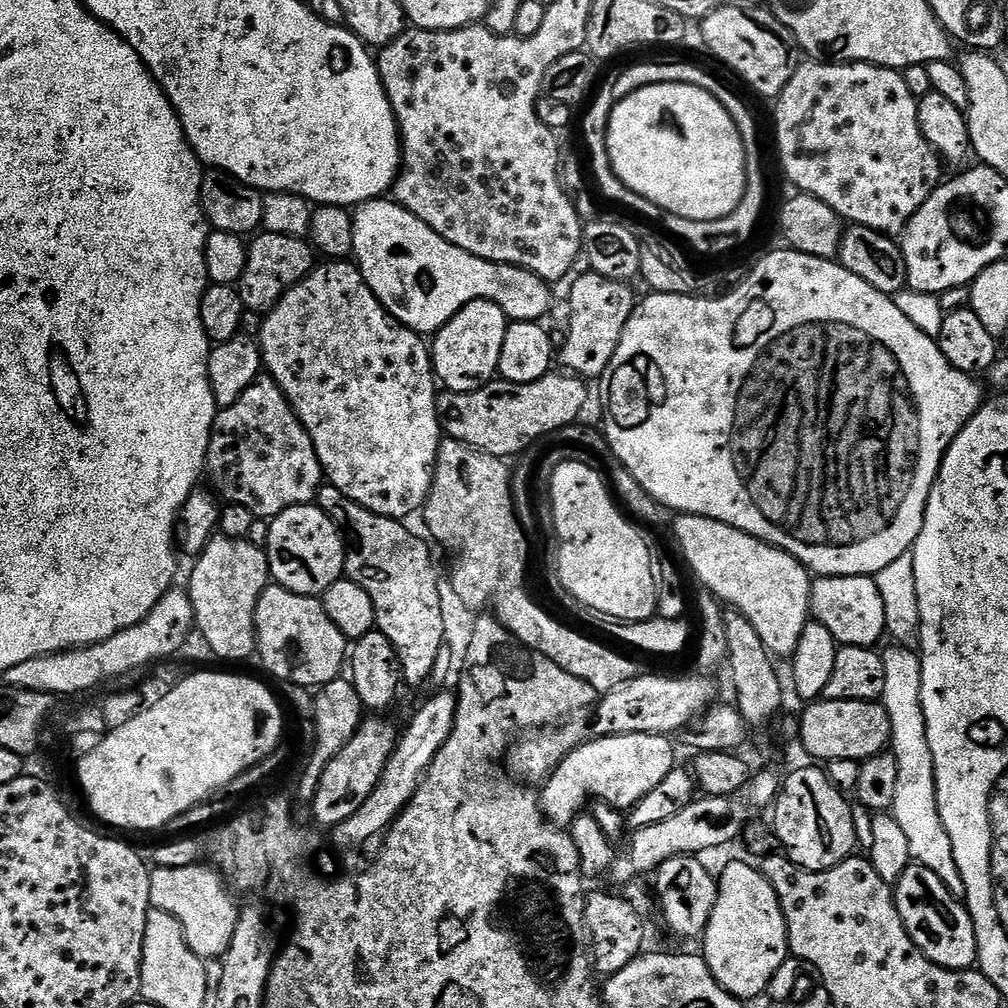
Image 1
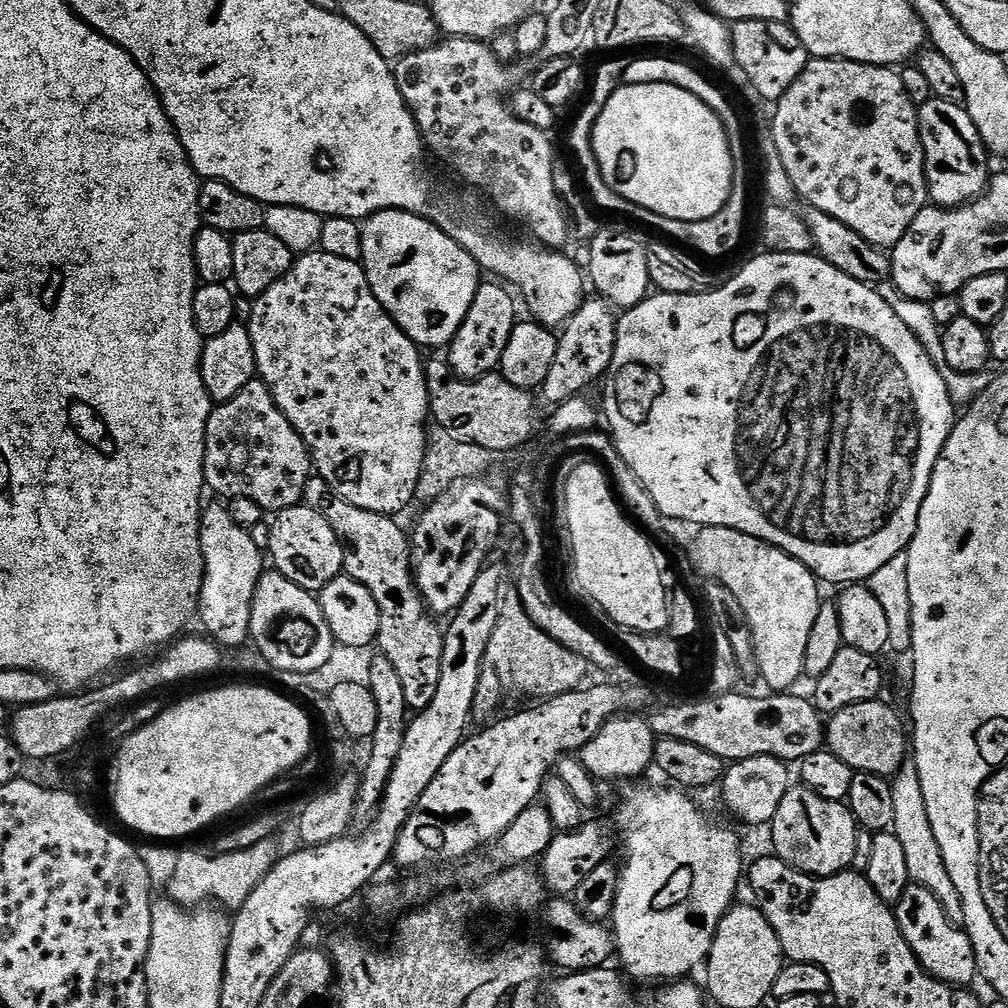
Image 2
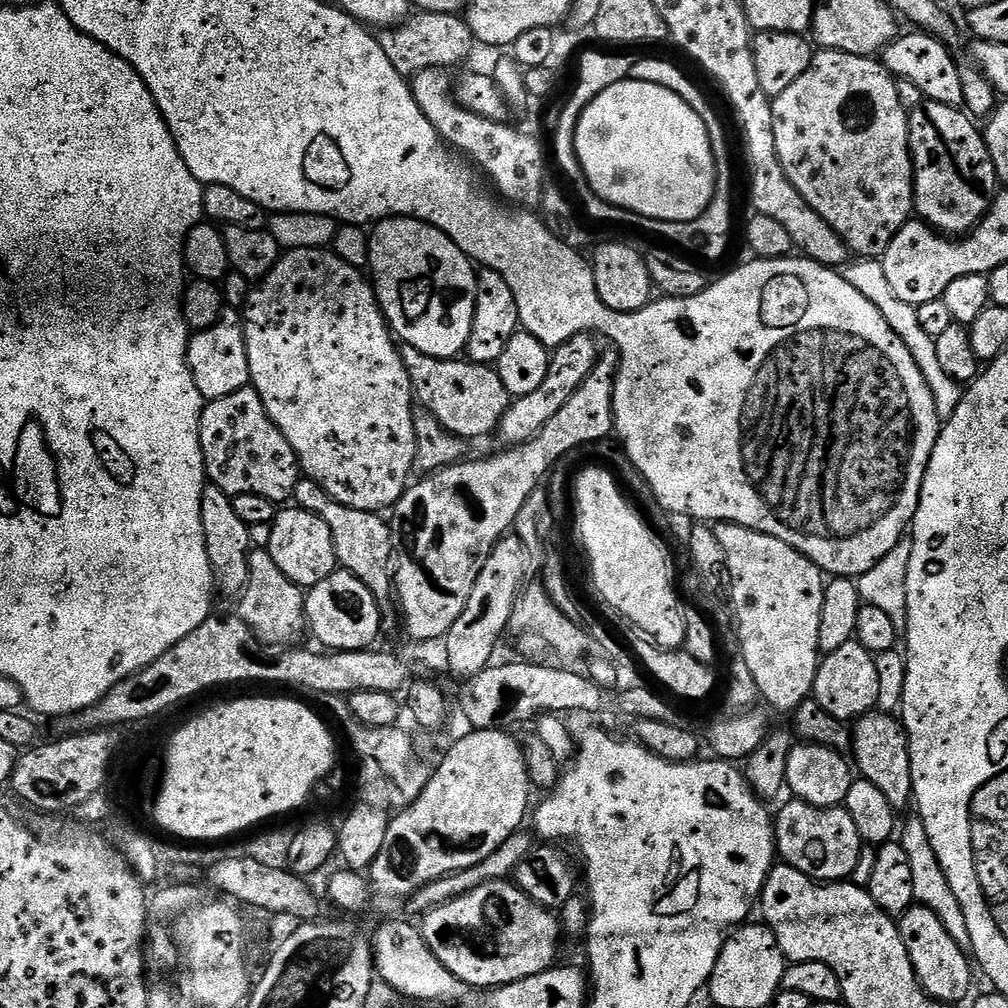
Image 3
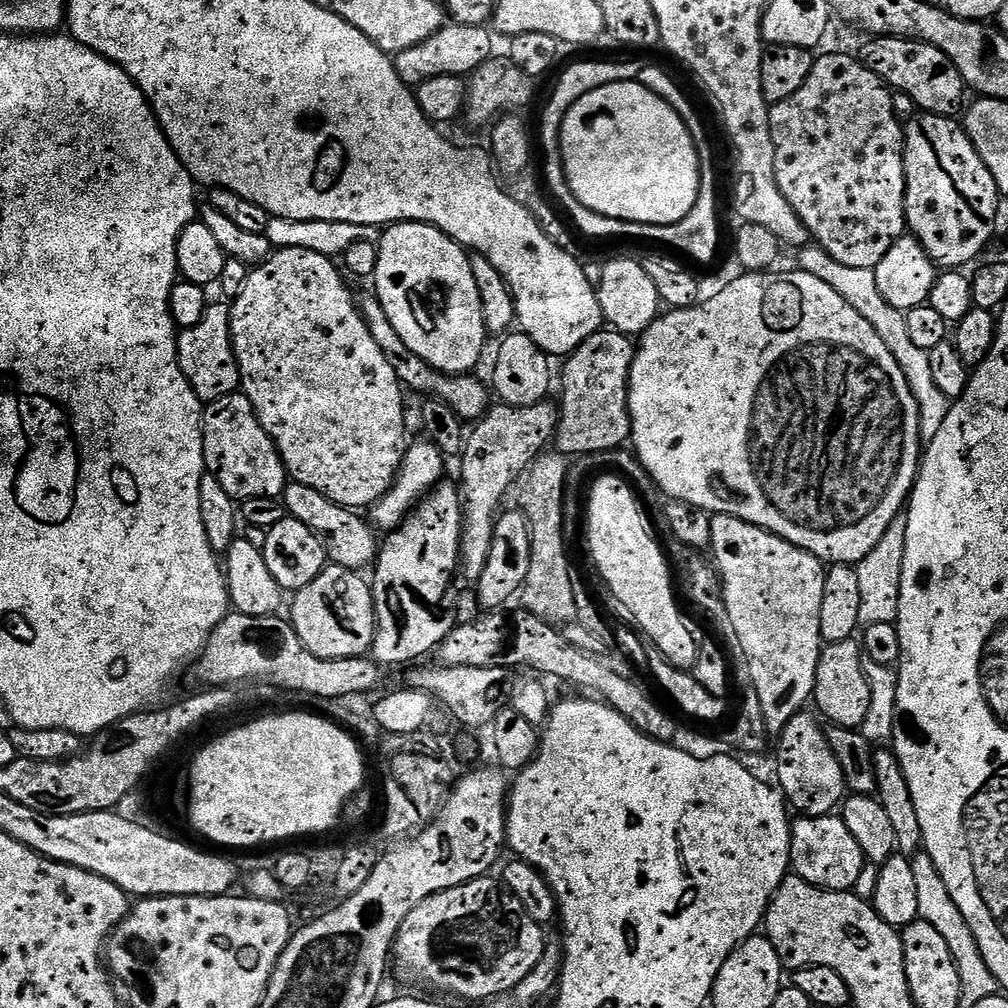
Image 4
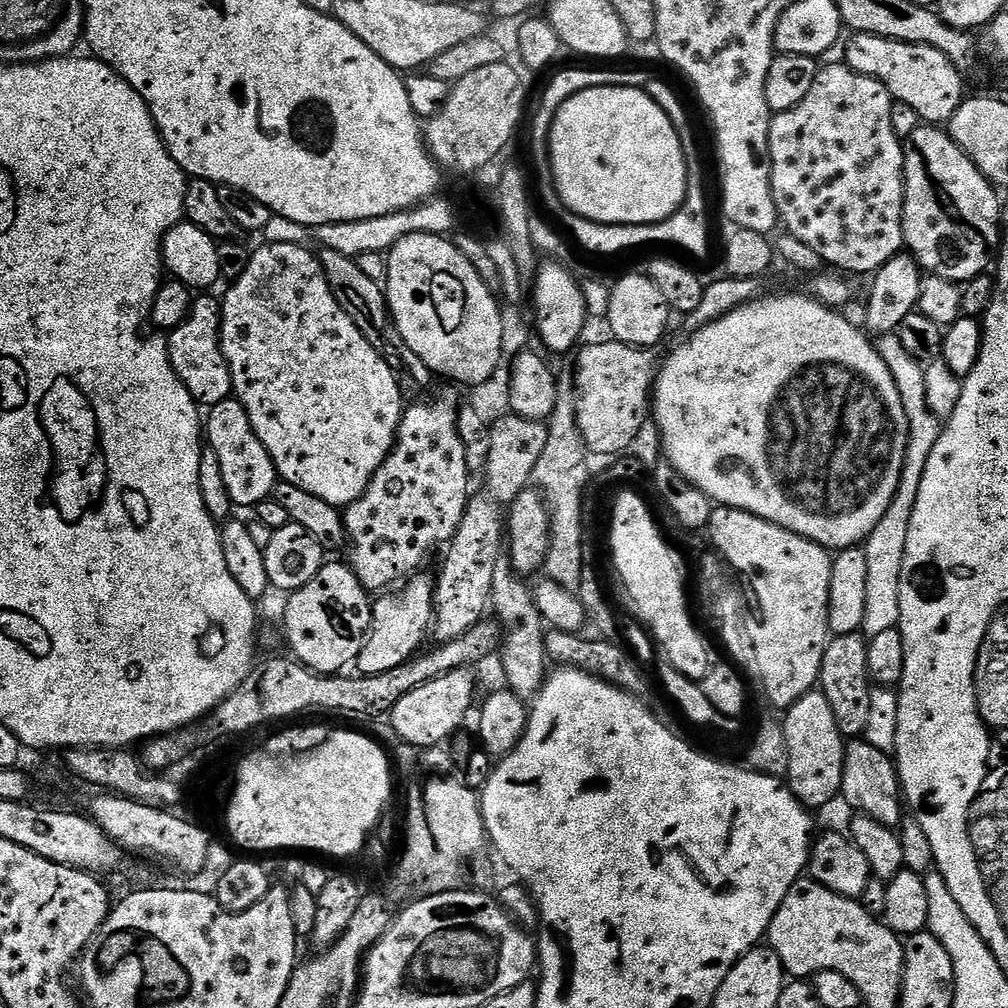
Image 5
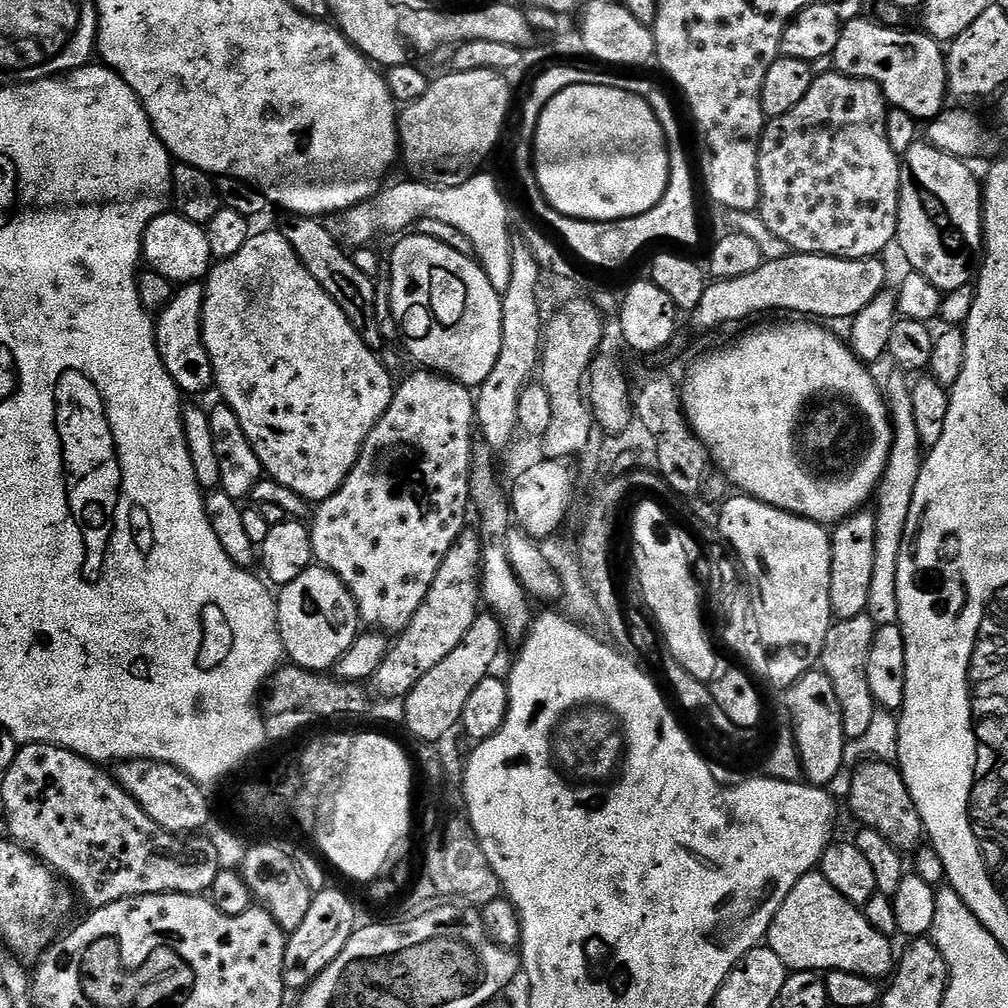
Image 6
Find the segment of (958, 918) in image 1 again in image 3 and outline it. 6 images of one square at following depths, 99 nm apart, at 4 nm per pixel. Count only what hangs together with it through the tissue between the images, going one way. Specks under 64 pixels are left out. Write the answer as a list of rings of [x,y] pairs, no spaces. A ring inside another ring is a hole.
[[[913,906],[903,916],[899,917],[898,923],[902,934],[902,942],[906,942],[906,954],[910,954],[912,968],[916,971],[918,982],[924,987],[926,995],[932,997],[933,1000],[941,1000],[946,1006],[952,1006],[959,1000],[966,999],[965,1001],[967,1001],[969,999],[968,991],[972,988],[972,968],[974,972],[974,964],[969,953],[960,948],[958,942],[954,942],[954,938],[950,938],[950,934],[946,934],[946,926],[942,926],[938,914],[934,914],[929,908]]]

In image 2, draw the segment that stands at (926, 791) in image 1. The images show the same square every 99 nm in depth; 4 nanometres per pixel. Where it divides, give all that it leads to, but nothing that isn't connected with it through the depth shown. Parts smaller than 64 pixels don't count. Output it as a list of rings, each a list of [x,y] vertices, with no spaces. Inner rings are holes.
[[[904,763],[891,781],[891,786],[894,794],[894,822],[891,831],[896,833],[898,842],[902,842],[911,883],[926,886],[926,890],[930,890],[930,894],[942,902],[942,910],[946,910],[953,924],[963,925],[962,894],[958,894],[958,886],[954,886],[954,878],[950,878],[950,870],[946,870],[938,838],[934,838],[934,826],[930,826],[930,818],[926,814],[926,798],[922,798],[922,782],[918,778],[915,763]]]

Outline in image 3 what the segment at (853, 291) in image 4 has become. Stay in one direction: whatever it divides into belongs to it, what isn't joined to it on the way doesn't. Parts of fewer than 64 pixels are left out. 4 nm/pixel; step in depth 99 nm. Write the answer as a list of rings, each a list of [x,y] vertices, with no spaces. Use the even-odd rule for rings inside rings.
[[[860,258],[855,262],[857,264],[848,262],[843,265],[842,275],[844,280],[850,282],[850,286],[854,290],[858,290],[858,294],[870,298],[870,302],[874,302],[874,306],[878,306],[878,310],[882,310],[882,318],[886,318],[886,322],[890,322],[890,330],[894,330],[894,334],[898,334],[898,338],[902,338],[902,342],[910,350],[914,362],[922,370],[922,374],[926,378],[934,397],[936,413],[939,414],[941,421],[947,422],[954,414],[954,410],[958,410],[962,388],[954,378],[950,378],[946,374],[946,370],[942,370],[942,366],[938,362],[936,341],[923,330],[919,322],[917,305],[902,302],[902,298],[898,298],[898,294],[894,294],[890,282],[886,278],[883,263],[879,259]]]

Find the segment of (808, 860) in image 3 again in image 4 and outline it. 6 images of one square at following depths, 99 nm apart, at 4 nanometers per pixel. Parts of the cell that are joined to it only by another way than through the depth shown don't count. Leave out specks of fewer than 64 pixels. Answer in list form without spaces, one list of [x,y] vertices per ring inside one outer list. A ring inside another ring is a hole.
[[[836,814],[812,817],[801,815],[792,820],[791,871],[801,876],[808,884],[826,892],[851,892],[864,872],[864,851],[854,842],[854,834],[846,822]]]

